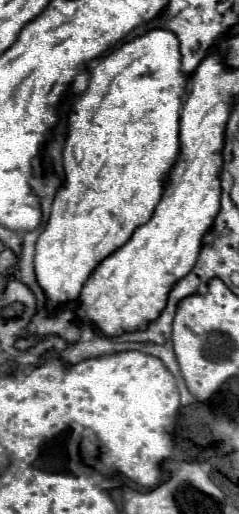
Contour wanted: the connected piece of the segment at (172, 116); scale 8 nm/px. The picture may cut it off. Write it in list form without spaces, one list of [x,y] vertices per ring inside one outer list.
[[[154,28],[150,32],[146,32],[144,36],[138,36],[130,42],[124,43],[118,50],[114,50],[112,54],[100,58],[98,66],[90,72],[90,84],[86,88],[86,92],[82,96],[78,96],[72,104],[72,112],[70,112],[70,120],[68,120],[68,138],[66,138],[66,146],[64,146],[64,172],[66,172],[66,180],[60,186],[54,204],[52,204],[52,214],[50,220],[44,228],[44,232],[40,234],[38,242],[36,242],[36,278],[38,284],[44,288],[46,296],[48,296],[48,308],[54,308],[60,302],[72,302],[80,296],[82,284],[90,278],[90,272],[94,272],[94,268],[114,250],[118,250],[122,244],[126,244],[126,240],[132,236],[132,232],[140,226],[146,224],[158,204],[158,200],[162,198],[164,192],[164,184],[168,182],[168,172],[174,168],[178,154],[180,154],[180,108],[184,102],[184,94],[188,92],[188,82],[190,78],[182,72],[182,56],[180,56],[180,42],[176,38],[176,34],[172,30],[166,28]]]

